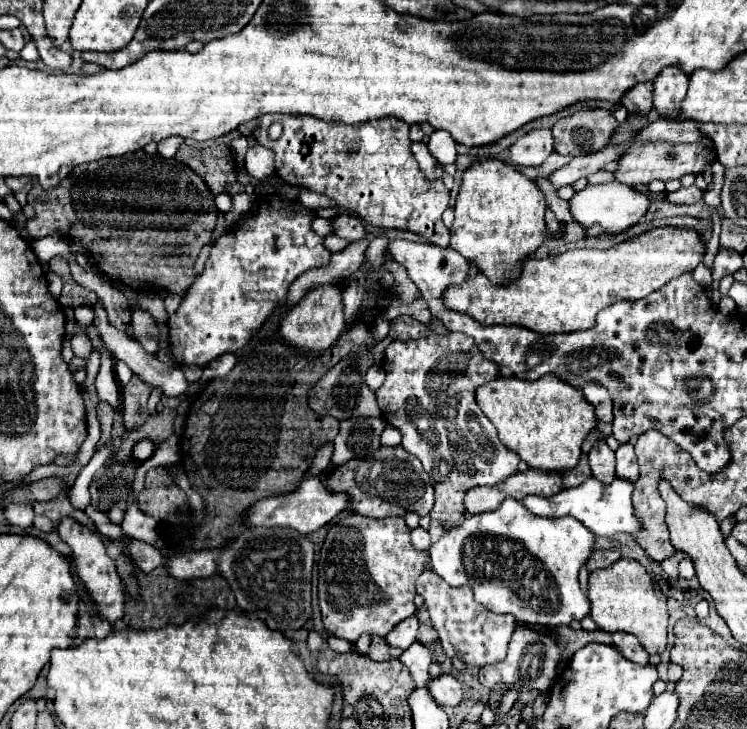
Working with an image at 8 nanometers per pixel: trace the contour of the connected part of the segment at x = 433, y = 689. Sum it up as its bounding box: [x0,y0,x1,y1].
[428,675,464,709]

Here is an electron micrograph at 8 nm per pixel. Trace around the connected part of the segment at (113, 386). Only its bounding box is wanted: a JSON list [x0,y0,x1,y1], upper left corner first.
[95,343,118,407]

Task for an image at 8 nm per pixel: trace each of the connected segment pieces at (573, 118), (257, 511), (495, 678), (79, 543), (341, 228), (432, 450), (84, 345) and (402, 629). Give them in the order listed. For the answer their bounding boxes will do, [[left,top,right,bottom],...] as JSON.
[[554,107,618,155],[246,473,348,535],[478,627,560,691],[58,517,124,623],[330,213,366,241],[376,333,520,523],[72,331,92,359],[386,617,418,649]]

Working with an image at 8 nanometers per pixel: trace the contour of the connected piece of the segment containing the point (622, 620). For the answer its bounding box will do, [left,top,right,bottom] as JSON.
[588,559,668,653]

